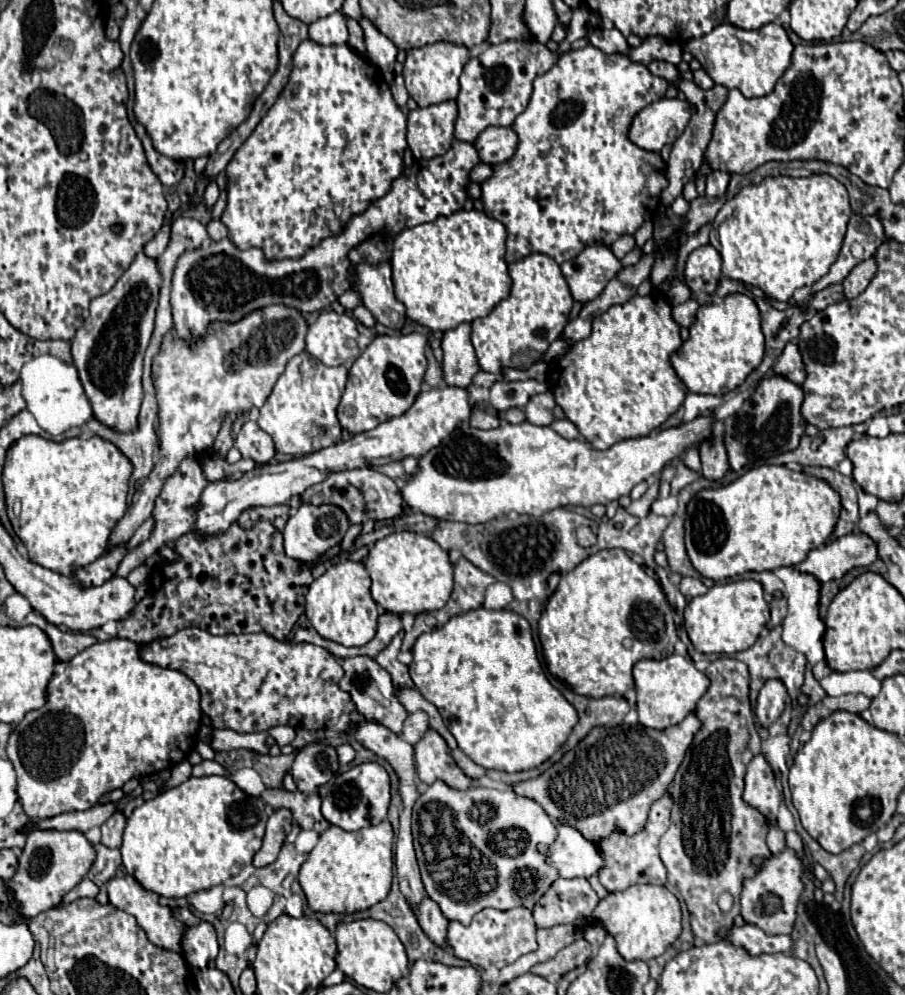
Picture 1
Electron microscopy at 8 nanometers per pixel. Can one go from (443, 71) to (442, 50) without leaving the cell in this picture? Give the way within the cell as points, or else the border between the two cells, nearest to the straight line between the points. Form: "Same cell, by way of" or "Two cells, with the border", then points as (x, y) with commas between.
Same cell, by way of (442, 60)

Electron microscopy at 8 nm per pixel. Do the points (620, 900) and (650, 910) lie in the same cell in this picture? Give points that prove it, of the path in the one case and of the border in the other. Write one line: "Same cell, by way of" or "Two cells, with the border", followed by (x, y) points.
Same cell, by way of (635, 911)

